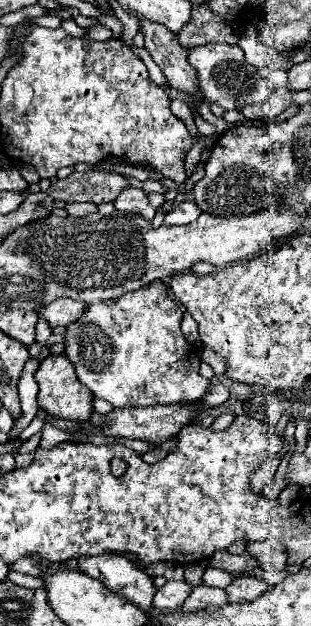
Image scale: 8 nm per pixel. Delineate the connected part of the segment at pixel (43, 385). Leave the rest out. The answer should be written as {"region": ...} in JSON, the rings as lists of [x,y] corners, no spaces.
{"region":[[[58,354],[58,356],[46,356],[40,364],[40,368],[36,370],[34,374],[36,382],[38,382],[38,406],[40,410],[44,410],[46,414],[54,416],[54,418],[60,418],[60,420],[74,420],[74,422],[86,422],[90,420],[92,416],[92,392],[80,384],[80,380],[76,378],[74,374],[74,366],[72,362],[64,356],[64,354]]]}

